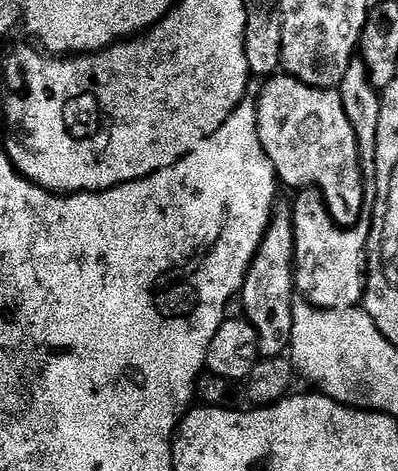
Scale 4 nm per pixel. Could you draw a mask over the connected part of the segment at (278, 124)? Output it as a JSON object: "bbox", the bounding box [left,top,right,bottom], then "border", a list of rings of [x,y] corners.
{"bbox":[256,73,366,226],"border":[[[277,73],[265,83],[268,84],[261,89],[256,99],[258,137],[262,141],[262,149],[266,149],[266,157],[270,157],[274,165],[277,180],[291,189],[316,188],[324,196],[324,202],[328,204],[333,216],[338,217],[340,226],[354,226],[366,211],[364,175],[360,172],[362,156],[350,117],[346,117],[339,90],[311,87],[287,73]]]}

